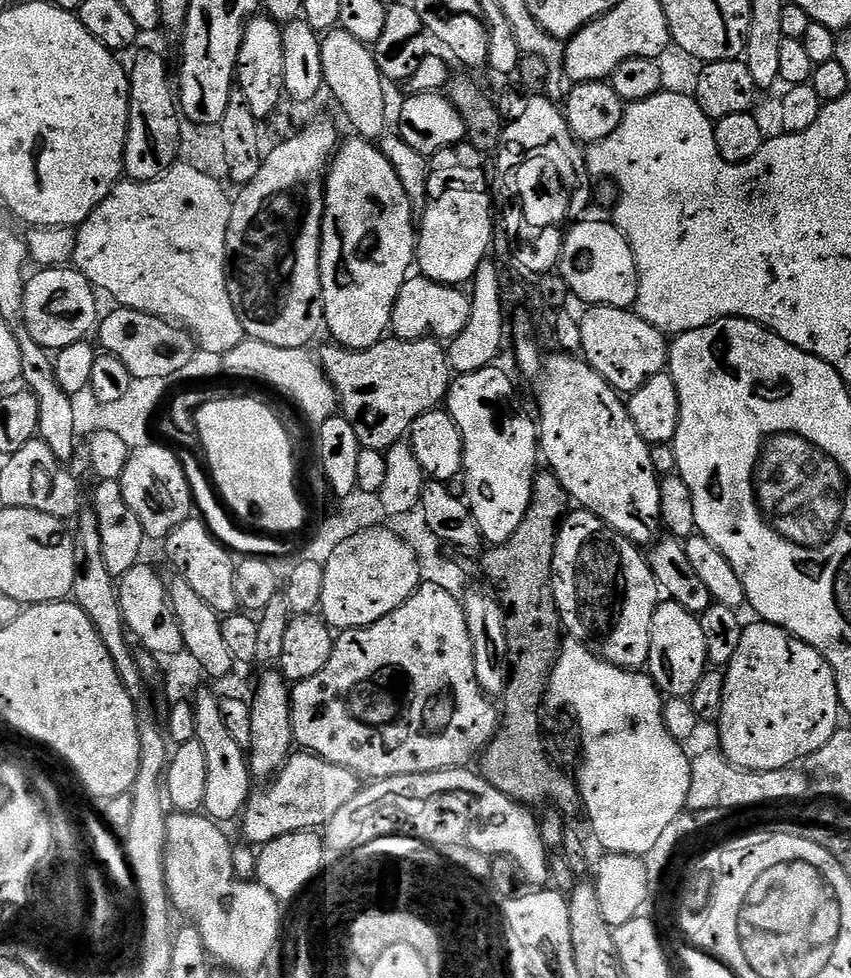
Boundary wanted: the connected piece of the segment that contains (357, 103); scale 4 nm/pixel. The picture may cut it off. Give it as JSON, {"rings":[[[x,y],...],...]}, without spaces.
{"rings":[[[342,27],[323,33],[320,41],[322,52],[322,74],[324,88],[332,91],[334,99],[340,103],[348,124],[355,135],[362,140],[379,141],[388,127],[388,100],[384,97],[386,81],[380,75],[376,59],[369,45],[358,42],[354,34],[346,34]]]}

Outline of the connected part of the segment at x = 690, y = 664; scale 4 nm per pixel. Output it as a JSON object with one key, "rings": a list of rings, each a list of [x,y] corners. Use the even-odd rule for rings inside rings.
{"rings":[[[665,599],[656,605],[654,622],[650,626],[650,642],[647,675],[652,677],[665,697],[691,697],[694,686],[698,686],[702,674],[709,667],[706,634],[702,634],[698,616],[676,604],[673,599]]]}

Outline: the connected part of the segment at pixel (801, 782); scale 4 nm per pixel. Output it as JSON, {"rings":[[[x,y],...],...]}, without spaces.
{"rings":[[[719,750],[700,752],[691,757],[692,777],[690,794],[686,805],[688,812],[714,810],[715,808],[752,808],[755,804],[772,804],[775,800],[800,800],[808,792],[808,776],[799,772],[799,767],[782,770],[751,772],[745,768],[736,768]]]}

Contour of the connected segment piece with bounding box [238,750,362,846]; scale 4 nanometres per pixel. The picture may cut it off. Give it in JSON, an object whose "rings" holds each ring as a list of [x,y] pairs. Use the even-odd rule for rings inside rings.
{"rings":[[[300,750],[290,755],[279,772],[263,786],[261,792],[259,789],[249,796],[248,805],[238,820],[248,839],[245,841],[252,846],[266,845],[296,831],[323,829],[350,798],[360,793],[362,780],[356,773],[346,770],[346,766],[334,766],[334,762],[326,762],[320,756]]]}

